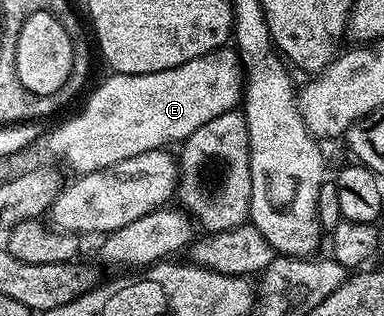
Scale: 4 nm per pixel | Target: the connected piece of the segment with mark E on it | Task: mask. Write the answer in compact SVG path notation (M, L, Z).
M221 47L214 53L190 59L190 63L182 63L166 71L113 72L108 76L112 77L106 78L92 94L87 94L88 102L81 113L74 114L69 121L62 122L53 133L51 131L47 134L49 151L58 160L65 161L73 169L73 174L93 173L122 159L142 155L151 149L163 149L184 142L191 133L198 131L198 127L202 127L202 123L210 123L210 119L218 115L233 112L241 104L245 82L241 59L228 47Z

